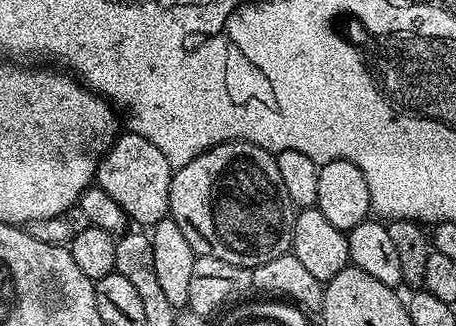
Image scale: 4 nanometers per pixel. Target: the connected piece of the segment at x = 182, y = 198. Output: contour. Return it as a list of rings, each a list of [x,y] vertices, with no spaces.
[[[217,143],[177,168],[168,201],[169,218],[180,225],[195,256],[220,257],[228,265],[253,269],[291,250],[296,208],[284,189],[277,158],[255,143]]]

